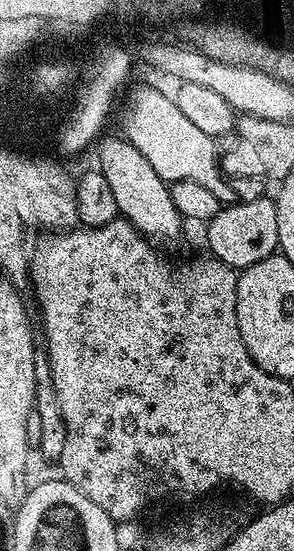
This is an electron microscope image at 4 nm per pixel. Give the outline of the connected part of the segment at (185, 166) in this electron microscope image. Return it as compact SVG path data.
M155 87L130 88L131 96L123 103L122 138L127 139L138 149L145 161L153 165L157 177L169 185L177 181L193 181L211 190L220 205L236 202L237 195L230 187L228 176L223 174L220 148L215 148L216 140L204 130L197 129L181 109L177 109L174 98Z

